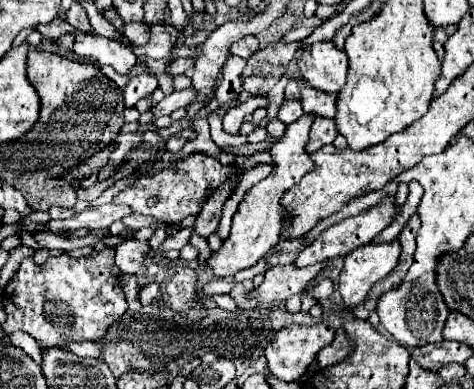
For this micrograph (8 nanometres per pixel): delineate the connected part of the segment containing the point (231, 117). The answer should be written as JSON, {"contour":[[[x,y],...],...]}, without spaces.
{"contour":[[[250,97],[248,101],[244,101],[242,105],[230,109],[224,115],[224,131],[226,133],[238,133],[240,131],[240,123],[244,121],[244,117],[248,113],[252,113],[256,107],[268,107],[268,101],[264,97]]]}

